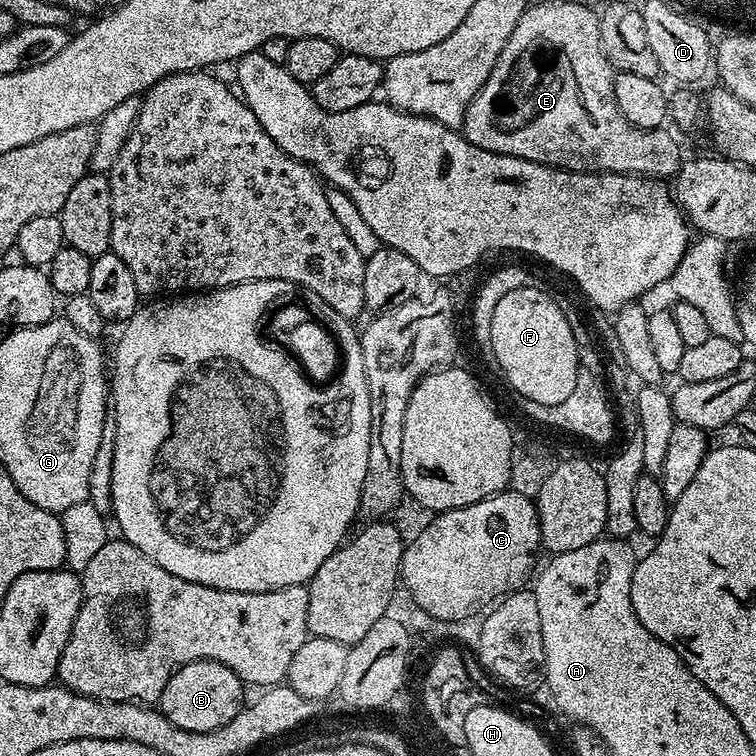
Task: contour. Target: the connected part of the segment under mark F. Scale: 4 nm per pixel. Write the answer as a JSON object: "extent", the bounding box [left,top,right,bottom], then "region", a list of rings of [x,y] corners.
{"extent":[491,289,580,404],"region":[[[518,289],[500,299],[491,319],[491,359],[496,360],[504,380],[524,400],[561,404],[570,398],[580,373],[580,359],[566,322],[565,305],[545,289]]]}

